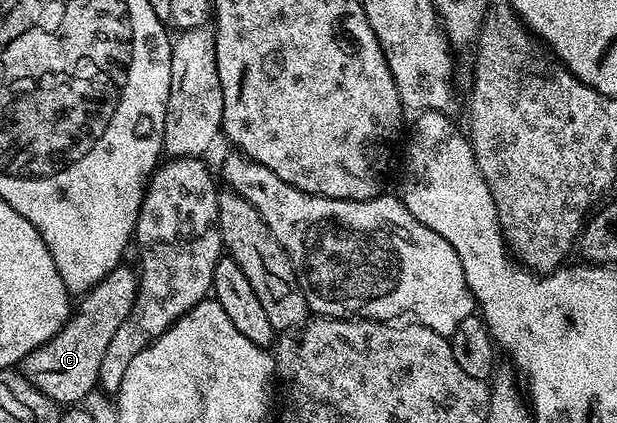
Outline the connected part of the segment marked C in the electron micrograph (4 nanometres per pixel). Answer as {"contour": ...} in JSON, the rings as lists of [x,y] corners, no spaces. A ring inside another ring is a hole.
{"contour":[[[121,263],[113,271],[109,271],[109,275],[105,275],[105,279],[101,279],[90,289],[88,293],[82,294],[80,303],[72,312],[71,316],[61,327],[61,331],[47,341],[41,347],[34,349],[29,355],[25,355],[25,359],[21,363],[21,372],[23,377],[33,383],[33,387],[37,387],[37,391],[41,391],[50,399],[63,407],[71,407],[82,397],[87,397],[99,384],[99,372],[101,371],[101,359],[105,359],[105,350],[109,347],[113,334],[117,332],[117,327],[121,327],[121,323],[125,323],[125,319],[129,315],[129,311],[135,302],[135,296],[139,290],[139,278],[134,268],[126,269],[126,264]]]}

